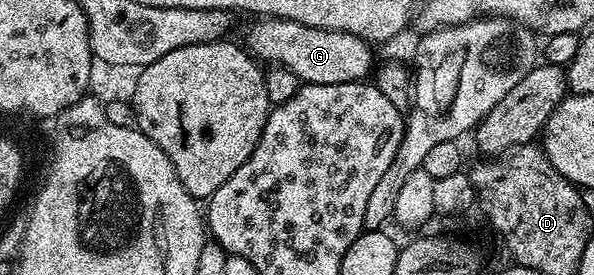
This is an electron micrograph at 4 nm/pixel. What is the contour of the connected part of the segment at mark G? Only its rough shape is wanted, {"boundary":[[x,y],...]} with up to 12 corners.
{"boundary":[[262,16],[246,30],[259,63],[299,83],[348,84],[375,69],[371,43]]}

